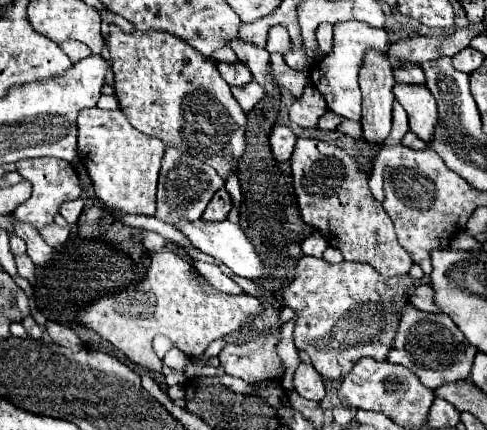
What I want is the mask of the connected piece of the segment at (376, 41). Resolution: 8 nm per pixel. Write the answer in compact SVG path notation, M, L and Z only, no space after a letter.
M341 21L333 25L333 49L329 57L323 57L315 69L311 69L311 79L319 93L325 97L327 107L347 119L359 121L361 119L361 91L357 83L359 75L359 65L363 61L363 55L369 49L377 49L381 53L389 51L389 35L385 29L371 27L363 21Z

